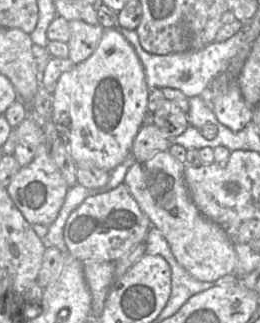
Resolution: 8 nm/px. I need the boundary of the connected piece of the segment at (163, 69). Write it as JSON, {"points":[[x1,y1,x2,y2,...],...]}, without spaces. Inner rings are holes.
{"points":[[115,26,113,29,118,30,135,49,144,68,149,89,170,87,180,90,188,98,201,96,212,81,219,76,220,71,225,71,229,61,237,54,238,45,244,37,243,31,239,30,229,39,222,42,214,41,201,50,158,55,149,53,141,47,136,30,120,26],[184,75,189,75,189,79,183,80]]}

